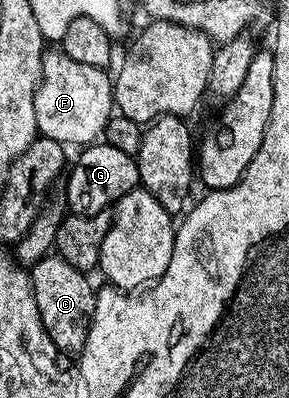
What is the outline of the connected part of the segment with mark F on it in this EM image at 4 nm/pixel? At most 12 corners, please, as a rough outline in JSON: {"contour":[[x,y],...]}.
{"contour":[[46,51],[35,94],[40,135],[62,146],[104,137],[106,69]]}

